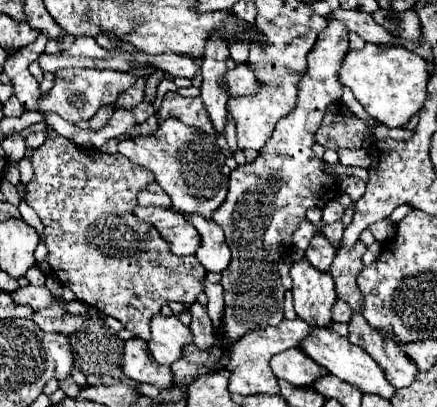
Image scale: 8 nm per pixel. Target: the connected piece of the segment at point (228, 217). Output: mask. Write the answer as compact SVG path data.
M330 19L308 53L308 69L298 85L296 109L276 125L272 137L250 165L246 163L230 173L228 199L212 215L224 229L232 251L230 265L222 271L220 281L224 287L224 315L216 333L226 339L224 347L238 341L246 331L278 325L284 319L286 289L280 283L278 261L292 247L292 233L306 219L306 211L310 207L324 209L338 195L336 179L328 175L324 161L314 155L312 145L316 143L314 133L322 123L324 111L342 97L338 69L346 51L348 29L340 21Z

